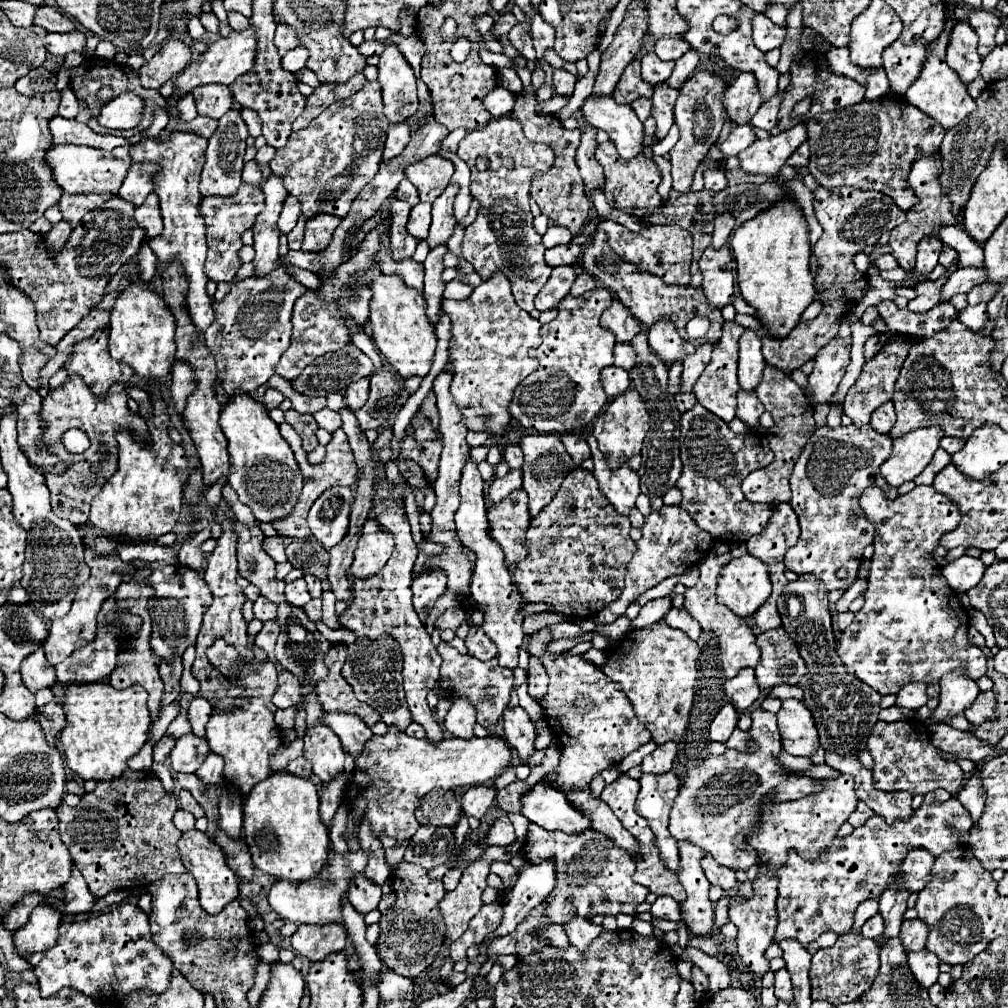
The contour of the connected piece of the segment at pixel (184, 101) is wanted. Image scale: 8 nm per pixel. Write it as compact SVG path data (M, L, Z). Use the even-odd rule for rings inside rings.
M184 95L180 101L178 101L178 115L184 119L184 121L190 121L194 119L198 113L196 113L196 107L194 107L194 101L192 101L192 95Z

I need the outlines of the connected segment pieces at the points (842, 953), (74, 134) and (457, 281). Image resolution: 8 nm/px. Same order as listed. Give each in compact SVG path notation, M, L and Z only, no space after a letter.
M858 933L840 935L834 947L818 949L812 957L810 979L812 979L812 999L824 999L832 1005L856 1001L864 991L872 987L872 981L880 969L880 947Z
M60 115L50 121L50 131L52 131L54 143L62 143L62 145L72 143L72 145L88 145L88 147L110 151L110 149L126 143L124 137L94 133L88 125L78 123L76 119L64 119Z
M456 267L456 271L458 271L458 275L456 275L450 283L446 283L444 299L456 299L456 301L462 301L462 299L468 299L468 297L470 297L472 287L470 287L470 285L466 285L466 283L462 281L464 273L460 271L460 267Z

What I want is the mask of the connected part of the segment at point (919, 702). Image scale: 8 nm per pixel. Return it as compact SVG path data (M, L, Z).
M908 683L896 693L896 705L906 709L918 709L926 705L926 685L924 683Z

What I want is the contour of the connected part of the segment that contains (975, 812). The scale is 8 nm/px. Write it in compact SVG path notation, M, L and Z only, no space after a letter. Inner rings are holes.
M978 771L968 779L968 783L962 787L962 791L956 797L970 811L972 821L976 823L984 813L984 799L986 799L986 793L984 793L984 787L982 787Z

